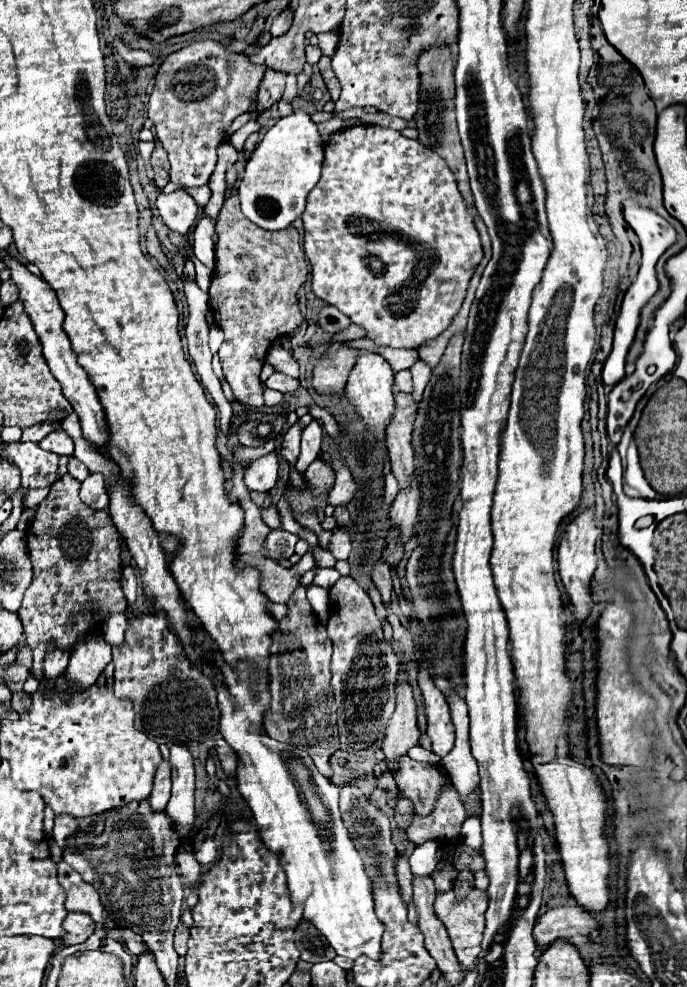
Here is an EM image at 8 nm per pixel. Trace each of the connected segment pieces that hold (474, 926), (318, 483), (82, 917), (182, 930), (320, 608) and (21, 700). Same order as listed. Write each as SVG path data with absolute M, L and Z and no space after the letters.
M452 890L448 892L442 892L436 896L436 916L446 924L448 928L448 934L450 934L450 940L452 940L452 946L454 946L454 952L460 960L460 964L466 968L466 970L474 970L476 968L476 960L478 960L478 954L480 954L480 944L482 944L482 932L484 932L484 912L488 908L488 894L484 890L472 890L470 894L458 898L454 896Z
M320 458L310 464L304 477L310 483L315 496L324 491L330 491L335 483L334 471Z
M70 912L64 920L64 940L60 940L60 944L64 944L64 946L80 944L92 932L94 932L94 922L88 918L88 914Z
M180 922L180 924L178 924L178 928L176 928L176 936L174 936L176 950L178 950L178 954L180 954L180 956L184 956L184 954L186 954L186 942L188 942L188 936L190 936L188 926L186 926L184 922Z
M308 586L306 590L308 590L308 602L312 604L318 618L326 620L328 618L328 592L318 586Z
M16 692L16 694L12 696L12 708L14 708L18 714L28 708L28 702L30 702L30 694L26 694L26 692Z

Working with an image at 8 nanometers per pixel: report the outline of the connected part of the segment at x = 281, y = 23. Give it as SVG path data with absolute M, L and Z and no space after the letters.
M284 10L280 16L276 16L274 18L274 24L272 24L272 28L270 28L270 34L272 34L272 38L276 38L276 36L282 36L282 34L286 34L288 32L288 28L290 28L290 10Z

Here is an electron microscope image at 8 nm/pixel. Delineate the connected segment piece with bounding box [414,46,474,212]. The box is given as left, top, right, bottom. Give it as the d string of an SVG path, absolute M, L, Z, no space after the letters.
M428 46L426 52L418 60L418 70L420 70L420 104L418 104L418 112L414 116L416 130L418 130L418 142L424 144L426 148L432 148L436 154L440 154L442 160L446 160L448 168L454 172L454 176L458 180L460 194L464 196L468 210L472 212L474 200L472 200L472 192L470 192L464 150L460 144L456 116L454 116L454 58L452 58L450 48Z

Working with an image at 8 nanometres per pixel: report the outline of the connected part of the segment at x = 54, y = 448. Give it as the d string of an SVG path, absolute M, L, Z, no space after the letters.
M54 430L50 432L42 442L40 442L40 448L48 450L48 452L54 452L58 456L72 456L74 454L74 442L72 438L64 432L64 430Z

